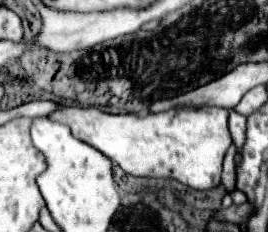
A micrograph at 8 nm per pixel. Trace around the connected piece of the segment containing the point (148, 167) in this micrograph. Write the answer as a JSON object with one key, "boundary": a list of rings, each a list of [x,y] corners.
{"boundary":[[[65,106],[51,114],[53,120],[63,122],[71,128],[73,136],[87,142],[89,146],[103,152],[111,162],[119,164],[123,172],[131,176],[147,176],[147,178],[175,178],[181,184],[187,184],[195,190],[211,190],[221,184],[221,164],[225,158],[227,148],[231,146],[231,134],[227,126],[229,110],[225,108],[177,108],[159,114],[107,114],[99,108],[79,108],[79,106]]]}

